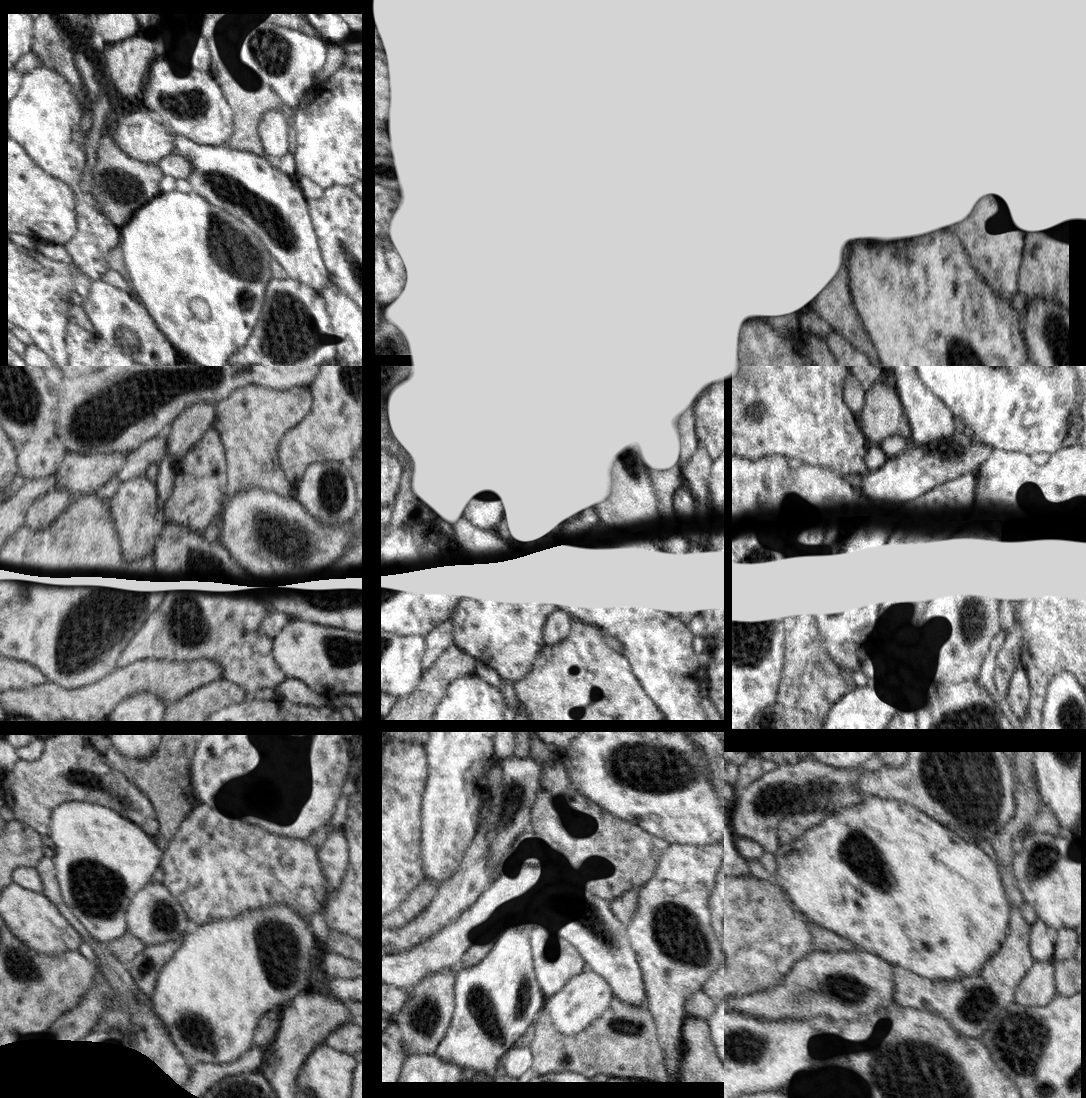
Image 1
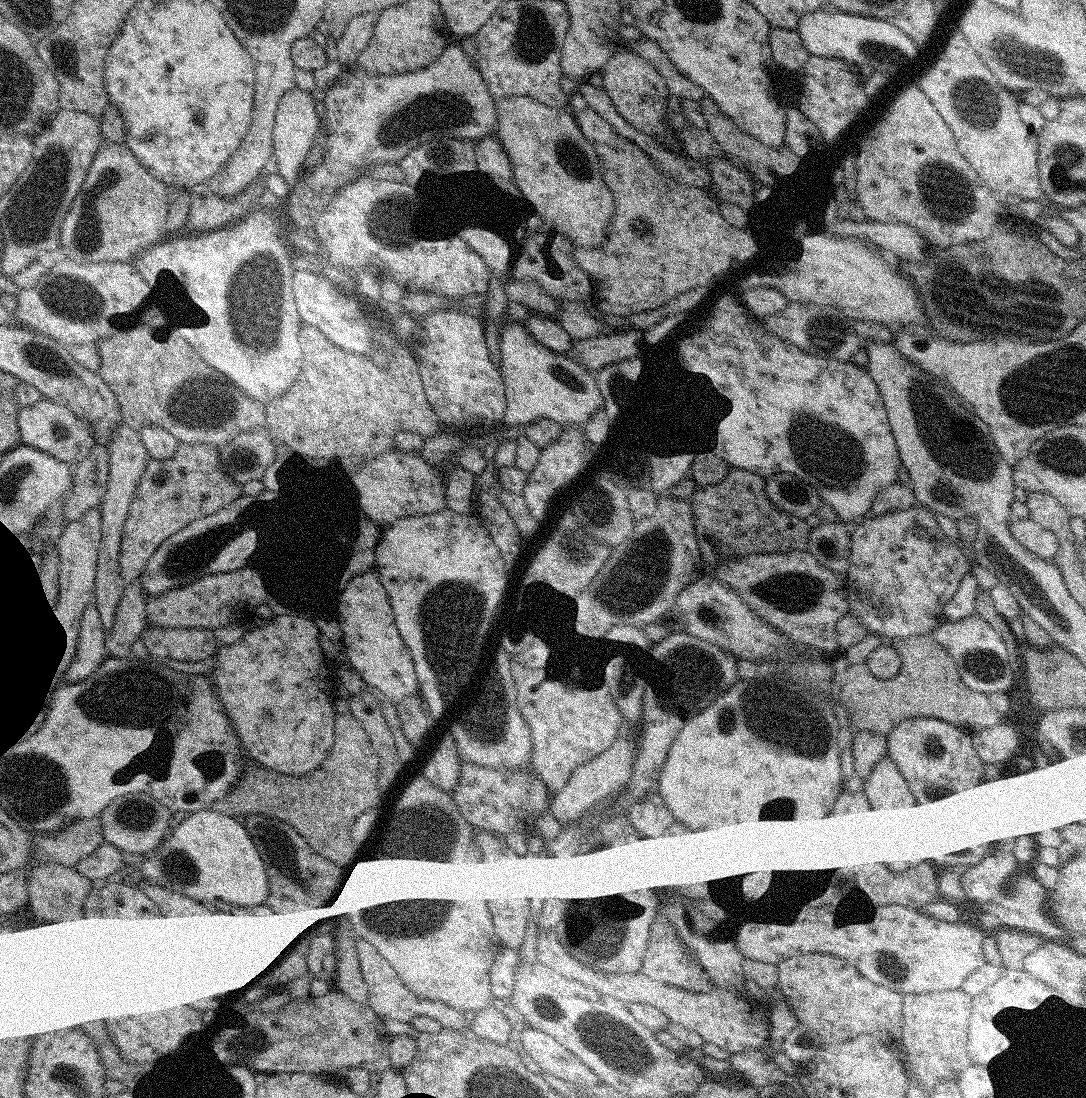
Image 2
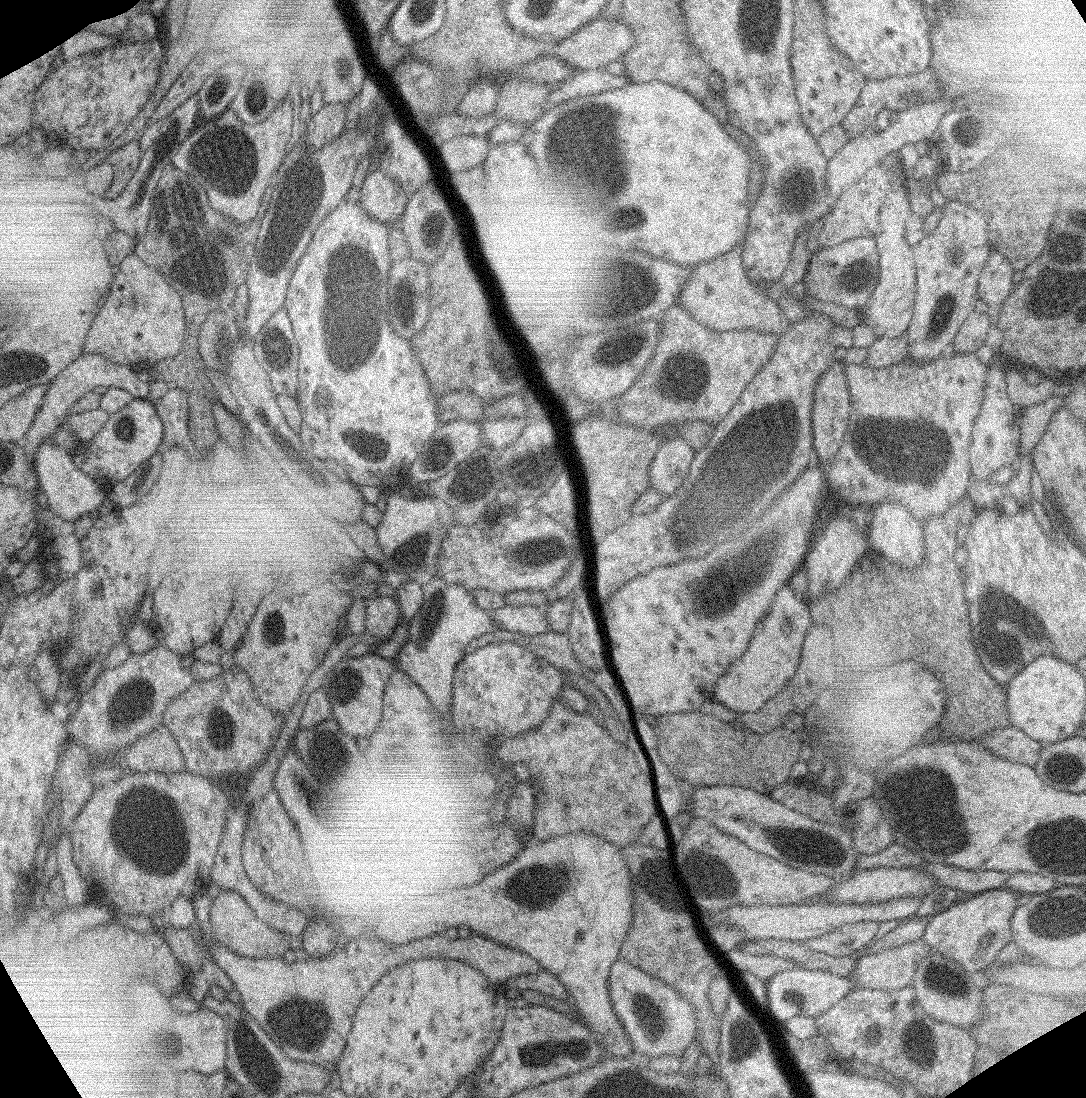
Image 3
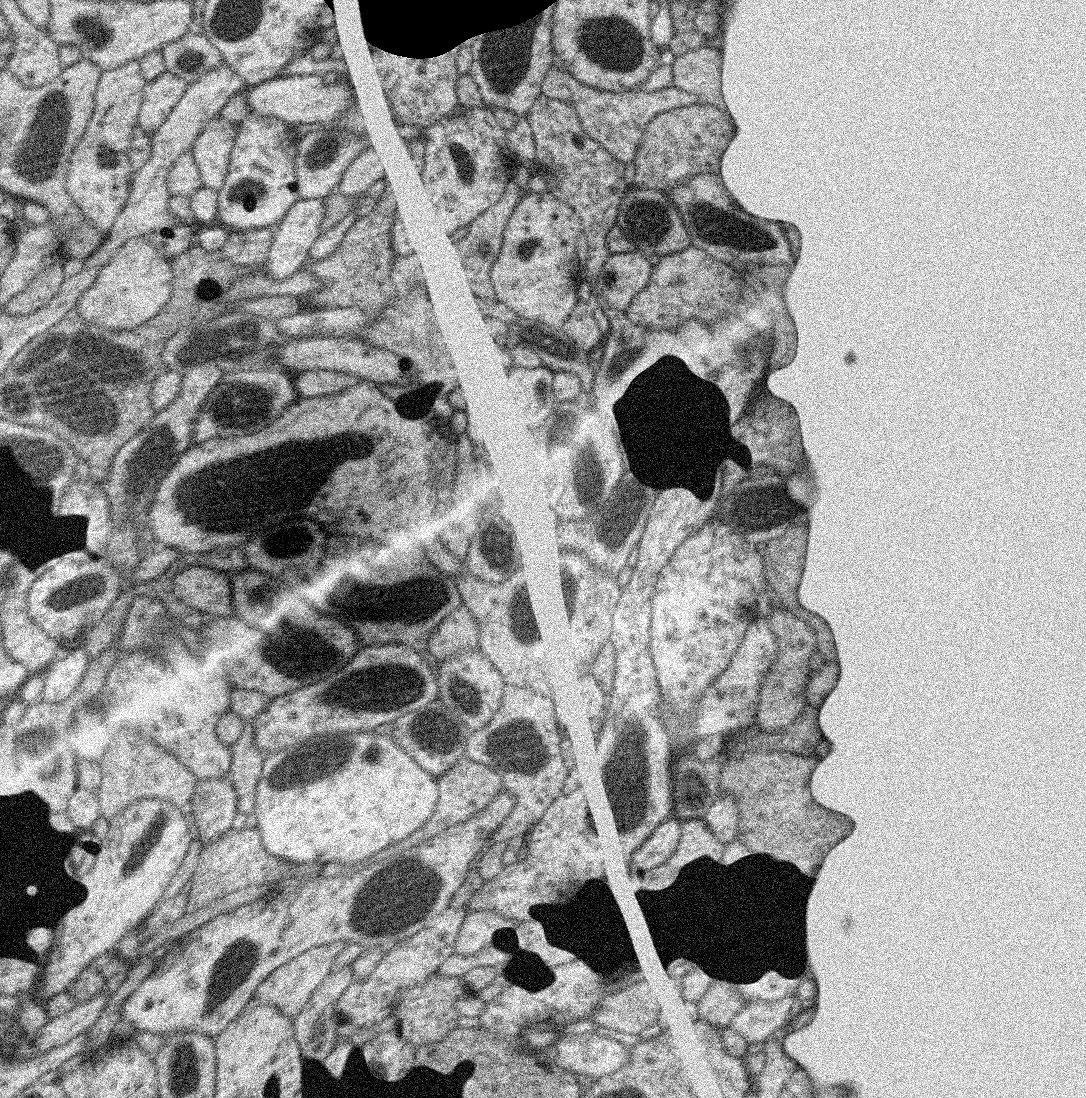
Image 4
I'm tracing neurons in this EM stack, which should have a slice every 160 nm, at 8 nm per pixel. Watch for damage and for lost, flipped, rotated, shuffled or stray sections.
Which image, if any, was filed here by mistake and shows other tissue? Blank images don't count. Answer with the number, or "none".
none

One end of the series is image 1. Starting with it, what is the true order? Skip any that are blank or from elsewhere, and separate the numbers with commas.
1, 2, 3, 4

